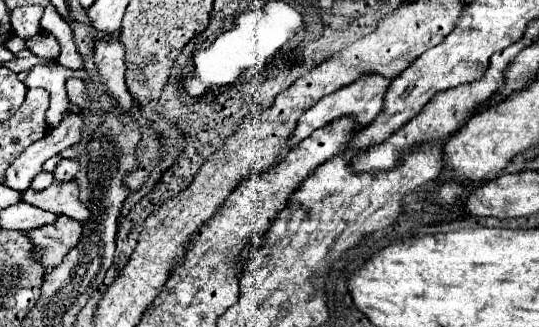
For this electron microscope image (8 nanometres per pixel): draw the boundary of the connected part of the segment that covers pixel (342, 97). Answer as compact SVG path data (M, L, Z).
M365 73L365 77L359 77L359 81L355 81L353 85L345 85L345 89L337 89L337 93L331 93L329 97L323 97L317 105L313 105L311 109L307 109L307 113L301 115L297 131L293 133L289 145L291 147L297 145L305 137L309 137L315 129L325 127L327 123L331 123L333 119L339 119L343 115L355 115L357 123L361 127L369 125L381 113L381 109L383 109L383 99L385 99L385 93L387 93L389 85L391 85L391 79L377 77L377 73Z

